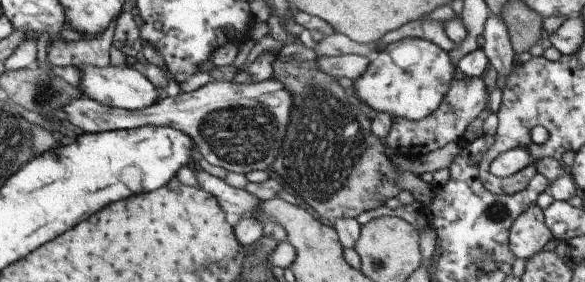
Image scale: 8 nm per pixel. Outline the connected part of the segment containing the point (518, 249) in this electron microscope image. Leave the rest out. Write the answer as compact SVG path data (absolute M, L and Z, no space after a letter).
M536 205L531 206L511 222L508 231L509 251L515 259L528 260L552 238L545 225L542 209Z

